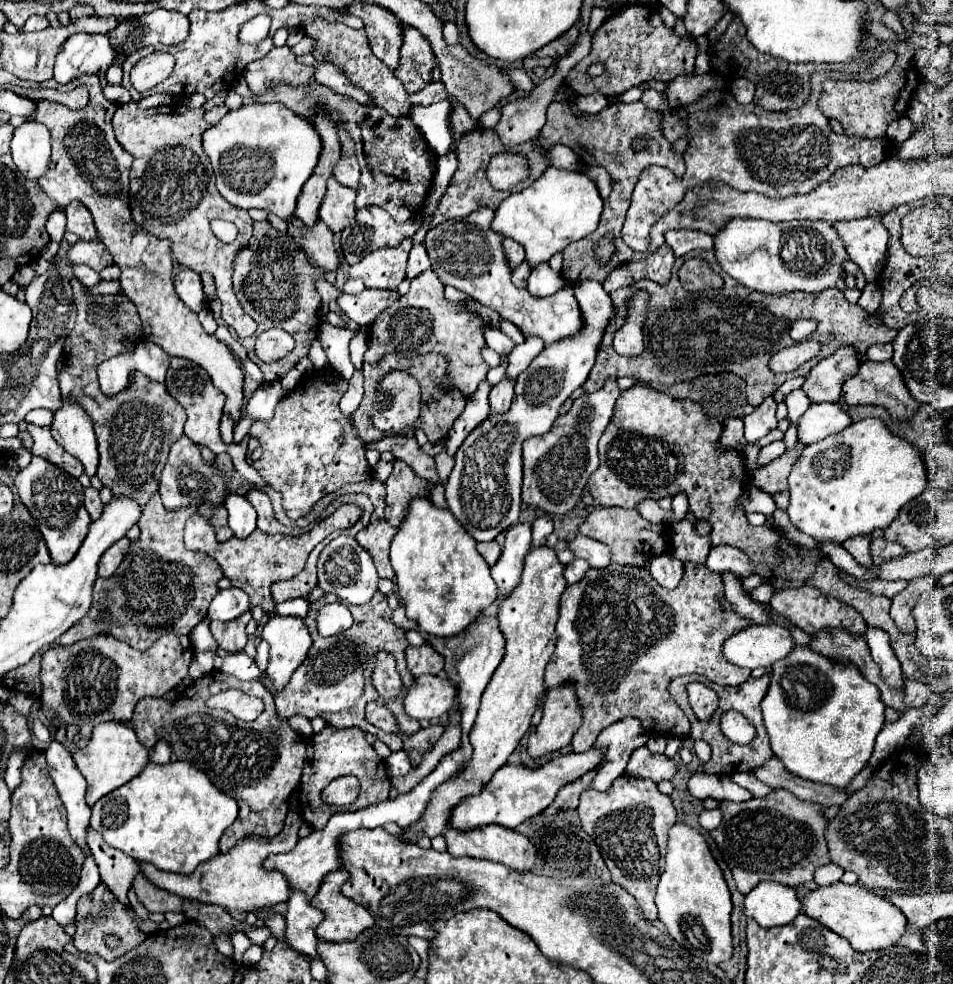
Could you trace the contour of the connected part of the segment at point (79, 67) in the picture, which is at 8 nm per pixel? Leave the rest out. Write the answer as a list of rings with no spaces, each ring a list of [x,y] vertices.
[[[72,34],[62,52],[56,56],[54,78],[60,84],[66,84],[80,74],[98,74],[100,70],[108,70],[114,60],[114,50],[108,44],[108,36],[104,34]]]

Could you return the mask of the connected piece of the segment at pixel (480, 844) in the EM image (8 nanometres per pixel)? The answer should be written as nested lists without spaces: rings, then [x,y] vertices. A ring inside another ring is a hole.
[[[484,826],[484,830],[474,830],[472,834],[456,834],[454,830],[446,830],[446,844],[448,852],[452,856],[468,856],[468,858],[480,858],[480,860],[490,860],[490,862],[500,862],[520,874],[530,872],[536,862],[536,848],[534,844],[522,836],[516,830],[508,830],[504,826]]]

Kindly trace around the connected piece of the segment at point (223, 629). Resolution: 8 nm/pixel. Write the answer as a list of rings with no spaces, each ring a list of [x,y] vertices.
[[[248,612],[248,614],[242,614],[240,618],[236,618],[236,620],[230,620],[230,622],[214,620],[210,624],[210,630],[212,630],[212,636],[218,642],[218,646],[226,652],[240,652],[246,646],[244,628],[246,628],[250,618],[252,618],[252,614]]]

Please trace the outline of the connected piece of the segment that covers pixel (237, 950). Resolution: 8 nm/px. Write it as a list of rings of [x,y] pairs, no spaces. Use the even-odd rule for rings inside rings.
[[[234,932],[232,946],[234,946],[234,960],[242,962],[242,954],[252,946],[252,942],[250,942],[250,938],[244,932]]]

